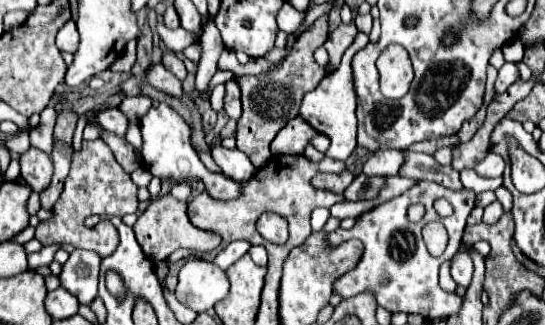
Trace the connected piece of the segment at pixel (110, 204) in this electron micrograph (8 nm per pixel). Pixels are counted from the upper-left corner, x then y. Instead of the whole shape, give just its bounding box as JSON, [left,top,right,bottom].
[35,140,137,250]

